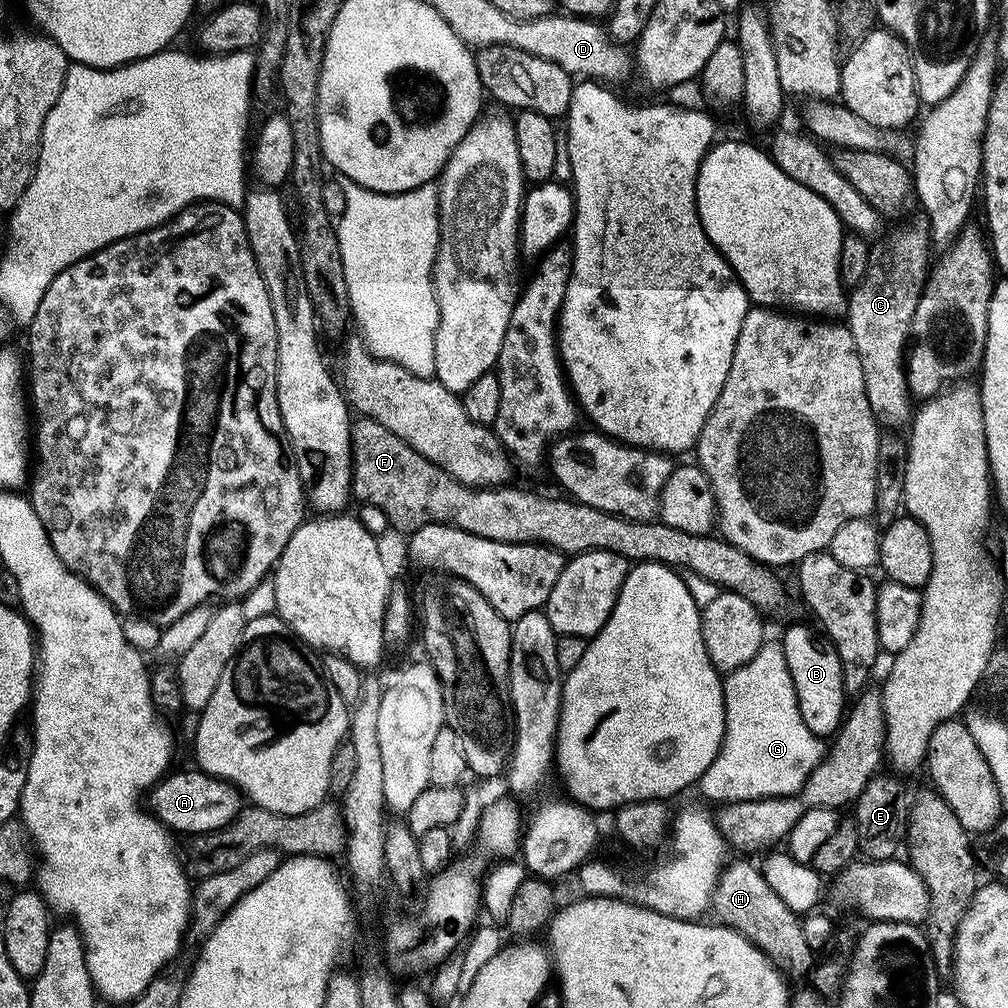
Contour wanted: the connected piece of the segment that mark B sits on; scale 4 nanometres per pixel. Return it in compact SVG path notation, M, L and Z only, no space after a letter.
M792 624L782 635L786 666L794 682L798 698L798 710L802 710L802 722L821 738L828 738L839 729L846 715L844 667L840 654L827 639L815 636L804 624Z

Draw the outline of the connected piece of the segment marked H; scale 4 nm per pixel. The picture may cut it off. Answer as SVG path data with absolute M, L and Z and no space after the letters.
M744 861L727 863L712 896L712 910L722 924L743 934L773 960L790 978L809 977L816 966L815 951L809 948L801 919L767 885L759 867Z

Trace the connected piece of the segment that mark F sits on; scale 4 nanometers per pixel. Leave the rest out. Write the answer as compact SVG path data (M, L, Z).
M360 418L351 425L352 444L352 487L351 495L360 504L378 506L382 514L386 514L389 525L393 529L411 534L427 524L445 524L458 530L466 530L470 534L478 534L478 538L490 538L507 544L547 544L565 554L581 552L613 552L625 556L630 562L651 562L666 564L677 570L687 570L714 582L722 590L742 594L762 614L776 612L784 604L784 588L775 576L771 567L759 564L750 559L745 552L738 550L727 540L716 534L699 536L686 534L686 530L674 530L674 526L666 526L651 520L625 520L623 516L615 516L585 504L577 504L571 499L551 500L548 496L539 496L536 492L527 492L524 488L513 486L493 486L490 488L472 488L454 479L446 470L442 470L434 462L430 462L418 450L414 450L398 434L386 430L378 422Z

